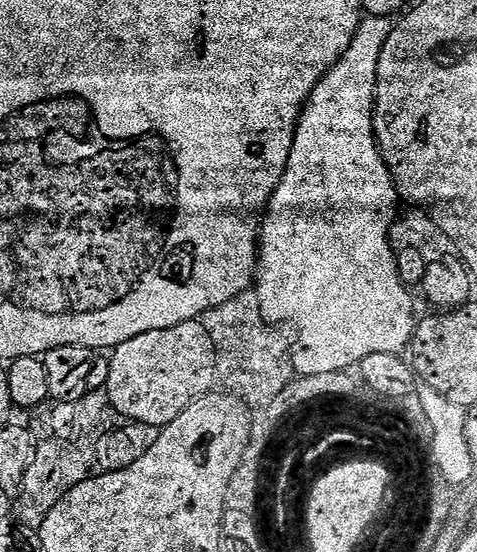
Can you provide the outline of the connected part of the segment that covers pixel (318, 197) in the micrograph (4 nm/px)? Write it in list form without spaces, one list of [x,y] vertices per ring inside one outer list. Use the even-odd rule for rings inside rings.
[[[363,16],[358,25],[356,35],[344,51],[344,55],[327,71],[320,79],[318,86],[312,91],[310,98],[302,107],[302,114],[298,120],[298,126],[294,132],[292,143],[292,155],[288,159],[288,167],[272,195],[269,205],[266,207],[262,219],[260,239],[265,244],[262,254],[262,302],[265,304],[265,313],[270,317],[294,317],[296,313],[314,313],[322,307],[322,319],[330,325],[334,341],[332,341],[332,353],[322,355],[318,360],[318,371],[338,369],[338,366],[348,365],[356,361],[362,354],[372,353],[375,350],[396,350],[403,342],[411,341],[414,337],[414,301],[411,290],[401,282],[400,275],[394,271],[394,261],[391,260],[390,250],[386,248],[387,225],[393,223],[399,216],[400,198],[398,189],[394,186],[392,175],[384,163],[382,153],[378,149],[378,140],[374,138],[374,96],[376,95],[376,75],[378,74],[378,60],[380,51],[384,51],[384,43],[388,43],[388,35],[392,35],[395,22],[390,17]]]

